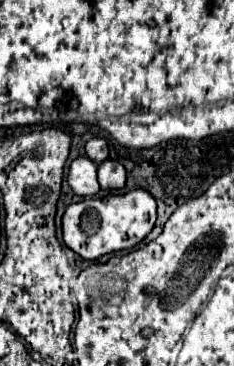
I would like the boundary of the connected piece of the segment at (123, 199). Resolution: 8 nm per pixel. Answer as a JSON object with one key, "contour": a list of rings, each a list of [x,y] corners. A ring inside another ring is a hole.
{"contour":[[[134,189],[124,195],[110,193],[102,199],[94,197],[72,203],[62,217],[64,243],[82,259],[88,261],[94,261],[114,251],[132,249],[154,229],[154,223],[156,223],[156,201],[144,189]]]}

